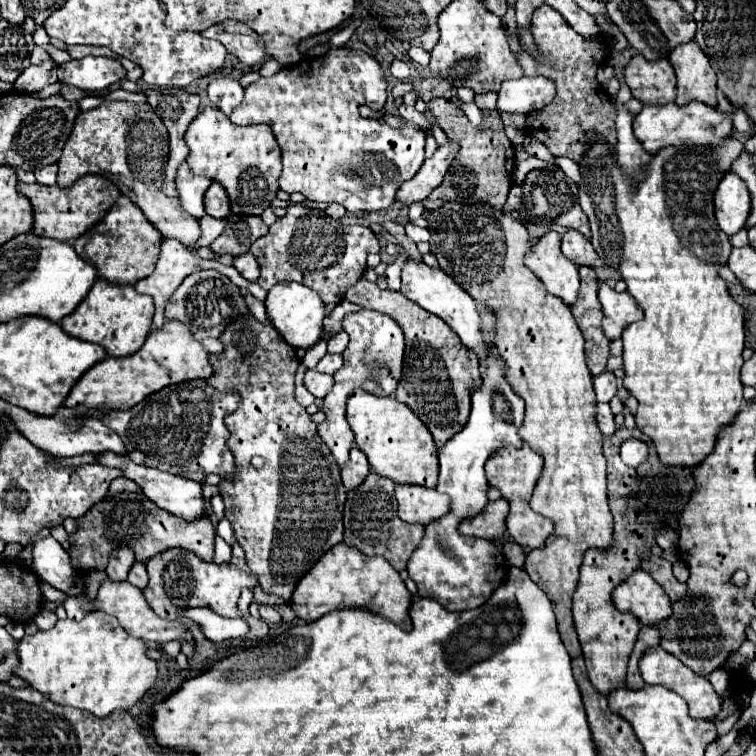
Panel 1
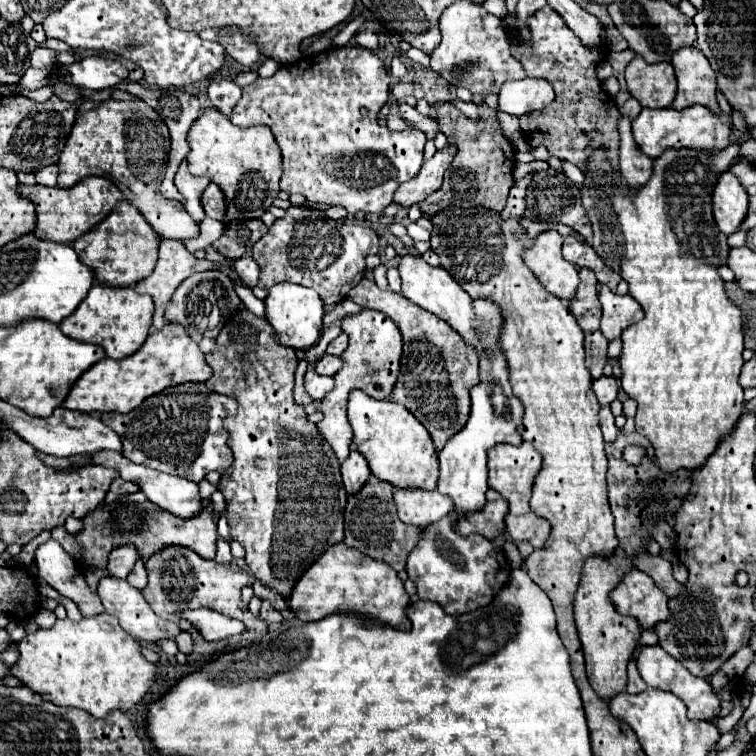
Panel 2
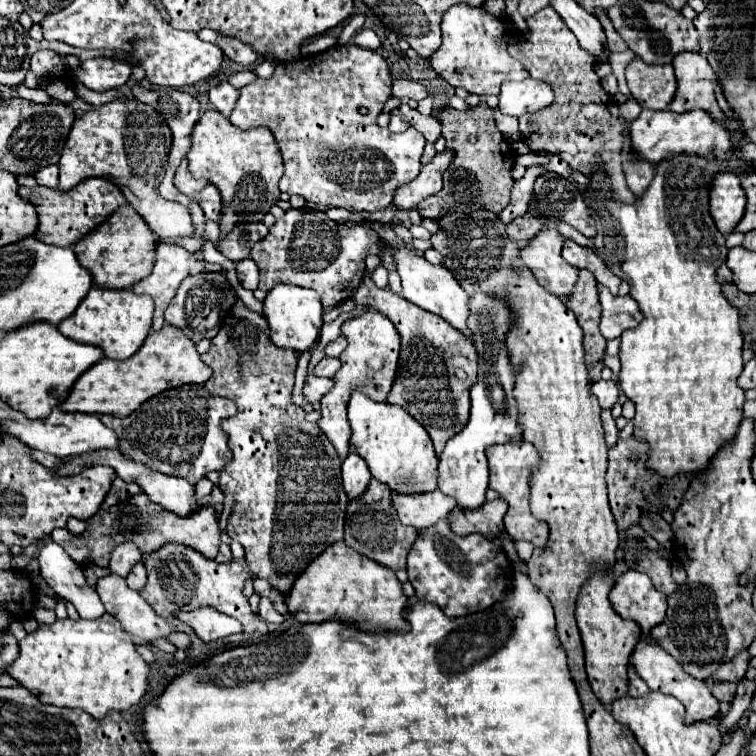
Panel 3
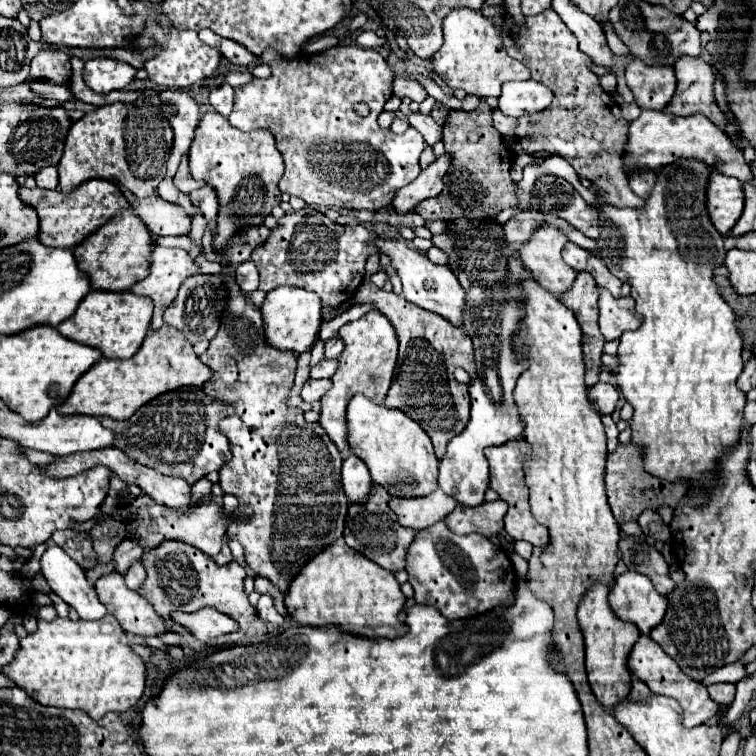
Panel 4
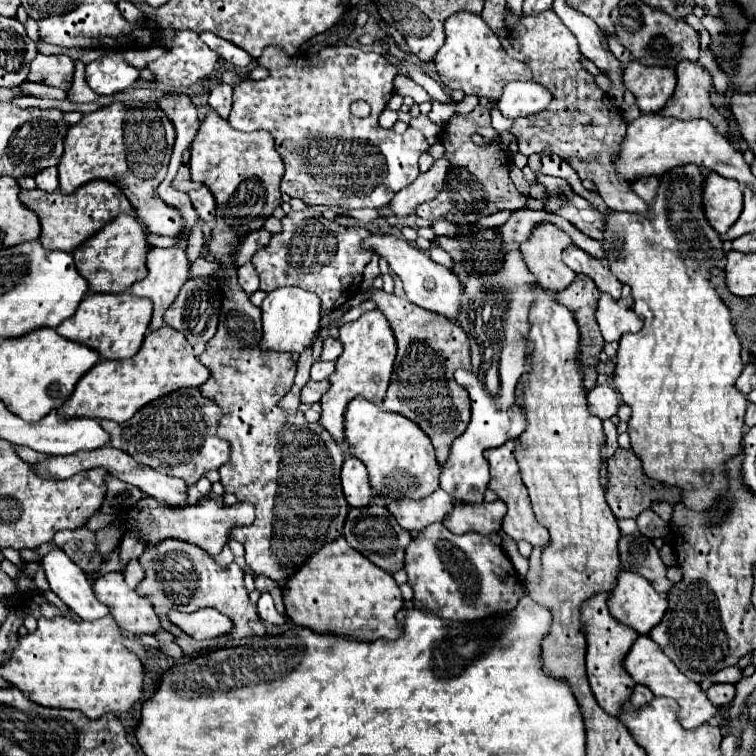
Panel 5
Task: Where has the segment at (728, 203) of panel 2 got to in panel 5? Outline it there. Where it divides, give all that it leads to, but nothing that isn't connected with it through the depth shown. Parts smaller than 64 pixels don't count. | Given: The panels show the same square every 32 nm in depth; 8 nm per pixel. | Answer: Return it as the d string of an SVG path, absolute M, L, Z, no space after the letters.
M716 172L704 180L704 214L716 232L728 232L742 212L742 186Z

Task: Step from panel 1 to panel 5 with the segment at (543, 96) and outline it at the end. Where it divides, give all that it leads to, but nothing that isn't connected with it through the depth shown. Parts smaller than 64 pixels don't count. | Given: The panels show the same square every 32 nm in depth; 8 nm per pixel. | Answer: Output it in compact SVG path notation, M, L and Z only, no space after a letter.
M510 82L504 86L504 94L498 100L498 110L506 118L520 118L536 114L550 104L550 92L538 82Z

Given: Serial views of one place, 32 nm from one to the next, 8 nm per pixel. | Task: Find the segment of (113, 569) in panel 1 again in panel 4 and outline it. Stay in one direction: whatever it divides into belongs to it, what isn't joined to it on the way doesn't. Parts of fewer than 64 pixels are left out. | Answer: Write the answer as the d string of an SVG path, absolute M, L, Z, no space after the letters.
M132 538L124 540L124 542L116 548L116 552L114 552L116 572L126 574L128 566L130 566L134 560L140 560L142 552L144 552L144 550L142 550L142 546L140 546L140 544L136 544L136 540L132 540Z

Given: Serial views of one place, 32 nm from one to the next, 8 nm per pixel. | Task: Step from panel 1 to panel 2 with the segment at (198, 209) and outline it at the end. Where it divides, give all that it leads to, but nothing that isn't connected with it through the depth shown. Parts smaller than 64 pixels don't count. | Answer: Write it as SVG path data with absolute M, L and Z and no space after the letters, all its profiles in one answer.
M182 162L178 172L176 172L174 184L180 190L180 194L186 198L184 206L188 210L188 214L192 216L192 220L196 220L196 224L200 224L204 220L204 216L206 216L204 210L202 210L202 204L200 204L200 194L210 184L210 180L208 178L196 178L196 176L192 176L190 170L188 170L188 164Z

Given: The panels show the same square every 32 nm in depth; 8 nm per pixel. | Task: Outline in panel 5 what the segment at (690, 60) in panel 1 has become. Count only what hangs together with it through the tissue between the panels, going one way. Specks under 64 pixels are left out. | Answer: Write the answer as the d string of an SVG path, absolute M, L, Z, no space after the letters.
M680 62L676 66L678 84L668 100L668 104L658 112L660 116L672 116L678 120L694 120L704 118L708 120L716 132L728 134L728 122L726 118L710 104L710 86L712 76L702 64L690 64Z

